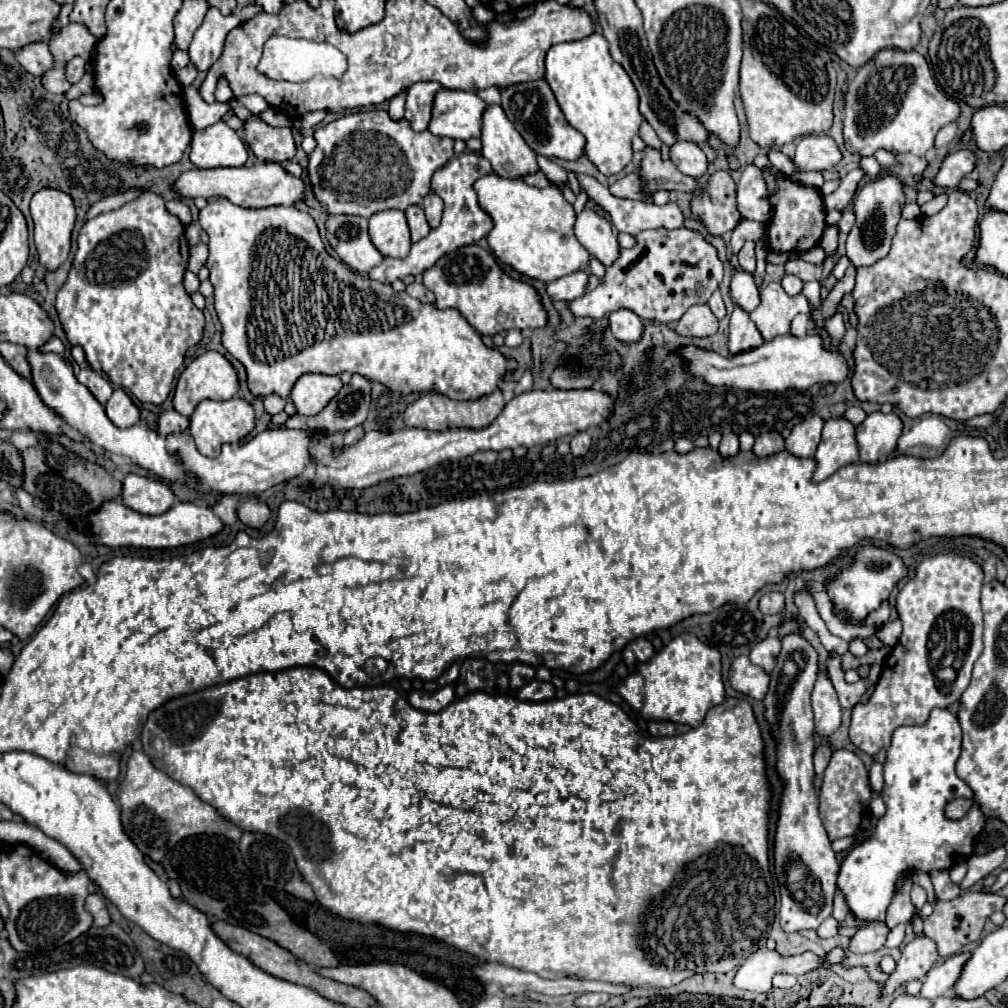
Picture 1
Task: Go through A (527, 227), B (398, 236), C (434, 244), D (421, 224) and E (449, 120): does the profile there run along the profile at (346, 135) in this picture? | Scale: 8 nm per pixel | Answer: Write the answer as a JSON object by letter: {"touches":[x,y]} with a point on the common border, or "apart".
{"A":"apart","B":{"touches":[387,209]},"C":{"touches":[437,168]},"D":{"touches":[412,204]},"E":{"touches":[440,136]}}

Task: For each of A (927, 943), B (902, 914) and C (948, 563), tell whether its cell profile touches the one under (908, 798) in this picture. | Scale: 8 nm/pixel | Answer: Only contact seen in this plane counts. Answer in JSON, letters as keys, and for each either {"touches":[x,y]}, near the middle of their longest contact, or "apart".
{"A":"apart","B":{"touches":[893,894]},"C":{"touches":[915,724]}}

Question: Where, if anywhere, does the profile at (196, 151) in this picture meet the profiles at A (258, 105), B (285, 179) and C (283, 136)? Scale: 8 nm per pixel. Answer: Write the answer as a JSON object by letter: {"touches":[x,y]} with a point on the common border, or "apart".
{"A":"apart","B":{"touches":[219,167]},"C":{"touches":[244,141]}}

